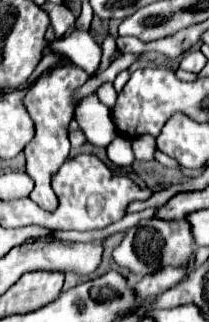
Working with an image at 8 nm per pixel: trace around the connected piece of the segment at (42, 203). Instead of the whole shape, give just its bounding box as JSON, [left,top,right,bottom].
[25,65,89,211]

